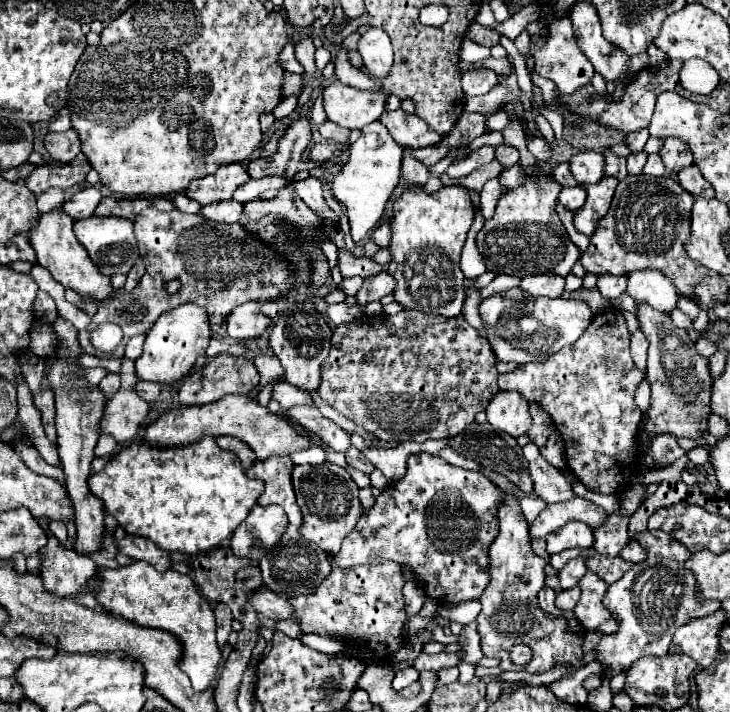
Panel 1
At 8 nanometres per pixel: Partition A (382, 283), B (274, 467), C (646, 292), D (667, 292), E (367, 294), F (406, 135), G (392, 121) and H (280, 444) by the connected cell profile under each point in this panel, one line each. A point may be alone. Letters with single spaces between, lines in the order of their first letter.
A E
B
C D
F G
H

